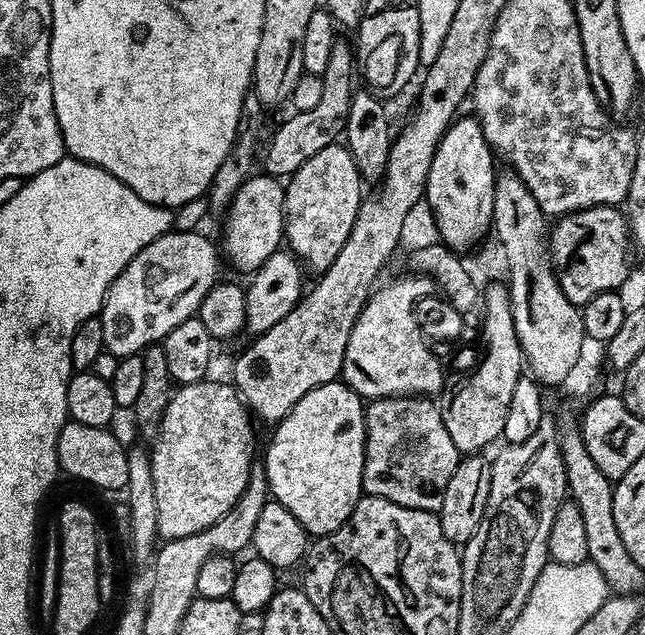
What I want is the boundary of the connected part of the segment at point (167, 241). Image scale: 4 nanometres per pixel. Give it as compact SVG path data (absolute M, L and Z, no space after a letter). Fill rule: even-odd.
M173 230L162 238L150 242L150 246L142 249L114 278L110 290L104 296L104 304L100 307L98 319L102 322L102 338L107 351L117 357L135 356L143 353L151 344L159 344L164 337L174 330L174 326L182 326L182 322L193 319L199 313L206 294L218 283L216 276L220 272L221 253L200 232L179 232Z

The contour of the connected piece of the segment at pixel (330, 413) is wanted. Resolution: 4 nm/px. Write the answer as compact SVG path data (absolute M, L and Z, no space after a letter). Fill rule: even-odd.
M332 380L318 386L299 400L286 414L286 418L275 425L276 433L264 452L262 467L268 479L271 499L277 500L308 531L309 537L329 536L338 526L350 518L354 506L362 495L362 470L364 469L364 410L365 401L353 388Z

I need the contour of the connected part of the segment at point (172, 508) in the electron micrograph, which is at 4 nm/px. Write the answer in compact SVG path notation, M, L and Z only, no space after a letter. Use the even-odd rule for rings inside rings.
M212 379L182 384L173 391L155 433L156 445L150 448L157 530L164 540L186 538L214 526L214 522L218 522L218 518L227 514L230 506L242 498L254 467L252 455L256 452L256 432L252 429L253 417L231 383L219 384Z

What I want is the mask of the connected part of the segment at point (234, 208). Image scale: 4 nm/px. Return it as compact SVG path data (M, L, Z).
M252 174L247 181L245 181L244 185L237 191L236 196L233 198L232 203L229 205L226 211L226 215L223 217L224 221L224 248L222 244L222 252L225 257L228 256L232 259L232 264L236 268L241 268L245 274L251 274L256 271L257 268L262 266L262 262L266 262L266 258L270 258L270 254L274 254L282 244L284 240L284 189L285 185L281 183L279 179L275 176L267 175L267 174Z

